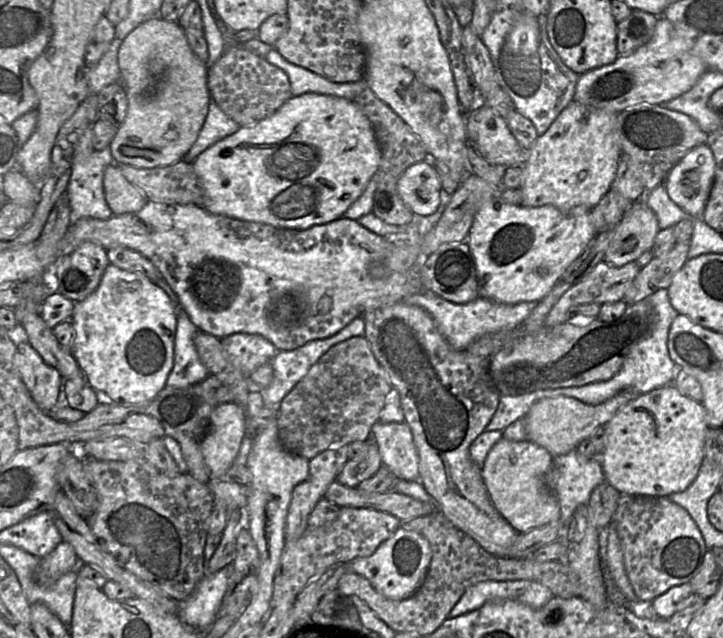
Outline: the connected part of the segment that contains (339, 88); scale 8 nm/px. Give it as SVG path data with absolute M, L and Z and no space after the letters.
M276 49L268 52L265 59L287 75L292 96L316 93L354 100L364 88L368 87L364 77L349 83L331 82L306 68L288 62Z

